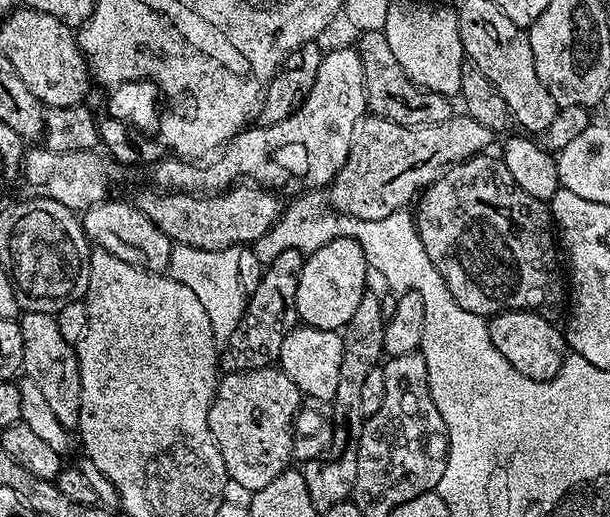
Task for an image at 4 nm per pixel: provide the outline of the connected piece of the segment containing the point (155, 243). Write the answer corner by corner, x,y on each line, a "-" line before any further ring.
108,200
98,202
95,206
82,211
83,231
98,249
117,256
117,260
125,260
125,264
133,264
138,270
147,270
151,274
161,274
168,269
173,243
145,212
141,212
130,201
114,202

